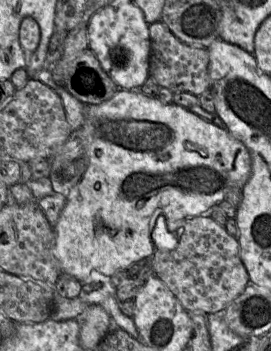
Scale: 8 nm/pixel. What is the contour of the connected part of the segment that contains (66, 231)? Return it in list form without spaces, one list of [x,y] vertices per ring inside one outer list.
[[[119,89],[114,96],[104,102],[85,105],[85,120],[82,126],[85,131],[88,165],[79,182],[67,196],[60,217],[53,227],[54,257],[60,266],[60,274],[62,271],[80,281],[90,276],[114,276],[116,273],[127,269],[131,264],[153,255],[155,246],[151,235],[159,216],[165,217],[168,230],[174,233],[179,227],[182,227],[184,220],[205,214],[210,207],[223,202],[226,194],[231,189],[243,189],[251,176],[252,158],[245,144],[235,138],[227,128],[220,128],[191,113],[187,107],[181,107],[174,103],[164,103],[157,97],[150,97],[141,92],[124,89]]]

